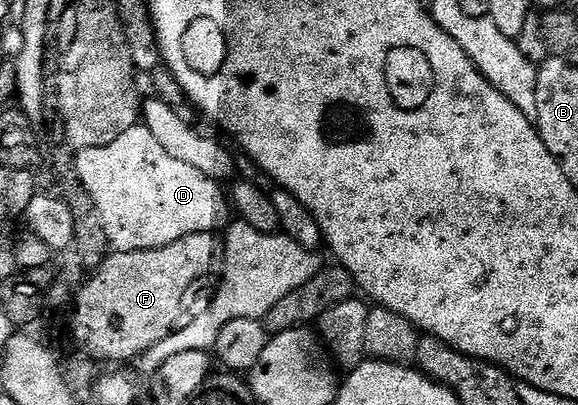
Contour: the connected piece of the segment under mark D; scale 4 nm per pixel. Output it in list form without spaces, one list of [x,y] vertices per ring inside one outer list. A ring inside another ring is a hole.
[[[145,126],[118,134],[110,146],[81,148],[75,157],[78,178],[94,198],[102,230],[106,230],[108,243],[117,252],[170,246],[186,234],[210,232],[217,227],[225,189],[223,192],[217,181],[174,158]]]

